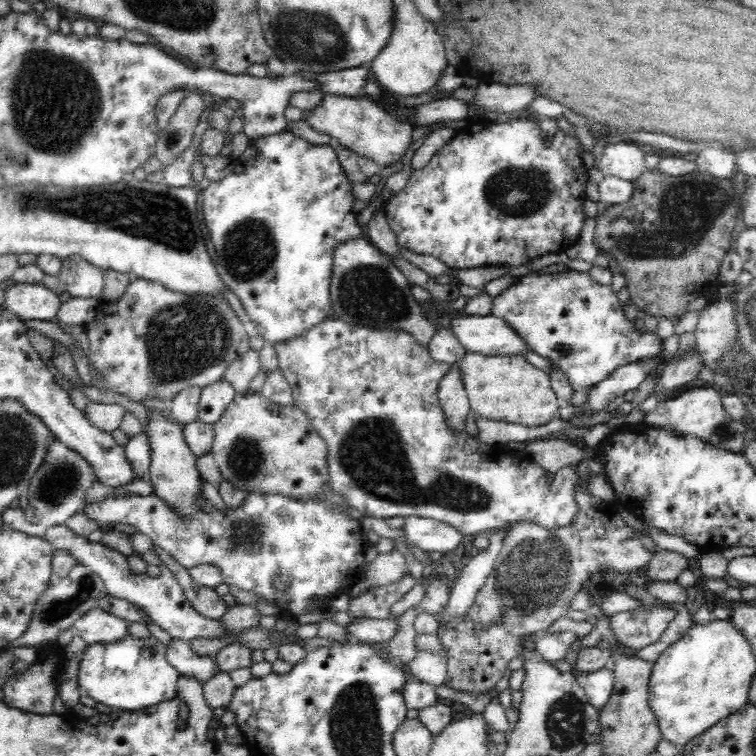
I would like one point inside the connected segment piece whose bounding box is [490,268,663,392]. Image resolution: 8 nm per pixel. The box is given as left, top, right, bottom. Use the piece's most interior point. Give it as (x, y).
(577, 324)

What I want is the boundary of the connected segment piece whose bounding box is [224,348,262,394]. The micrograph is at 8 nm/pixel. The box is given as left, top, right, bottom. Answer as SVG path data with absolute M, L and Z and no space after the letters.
M251 348L244 356L229 364L224 378L234 387L234 394L248 393L252 380L261 368L259 351Z

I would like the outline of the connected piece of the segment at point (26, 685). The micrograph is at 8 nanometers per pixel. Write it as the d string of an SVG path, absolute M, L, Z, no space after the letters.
M63 647L40 649L40 656L29 671L18 678L9 678L4 686L3 701L28 713L52 714L52 703L57 694L52 682L60 676L65 660Z

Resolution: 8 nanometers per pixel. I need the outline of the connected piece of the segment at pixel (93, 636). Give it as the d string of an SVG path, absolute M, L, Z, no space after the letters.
M96 606L86 614L82 614L71 628L86 644L91 645L122 640L127 636L126 624L124 619L115 617Z

